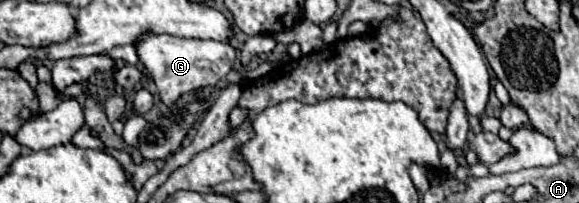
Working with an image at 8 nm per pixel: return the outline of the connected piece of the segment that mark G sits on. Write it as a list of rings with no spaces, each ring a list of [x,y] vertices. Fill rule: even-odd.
[[[146,33],[136,43],[140,61],[150,71],[160,97],[166,105],[174,105],[176,99],[184,93],[192,93],[196,89],[216,85],[220,79],[224,79],[232,63],[236,59],[236,49],[226,41],[204,41],[204,39],[180,39],[172,35],[152,35]]]

